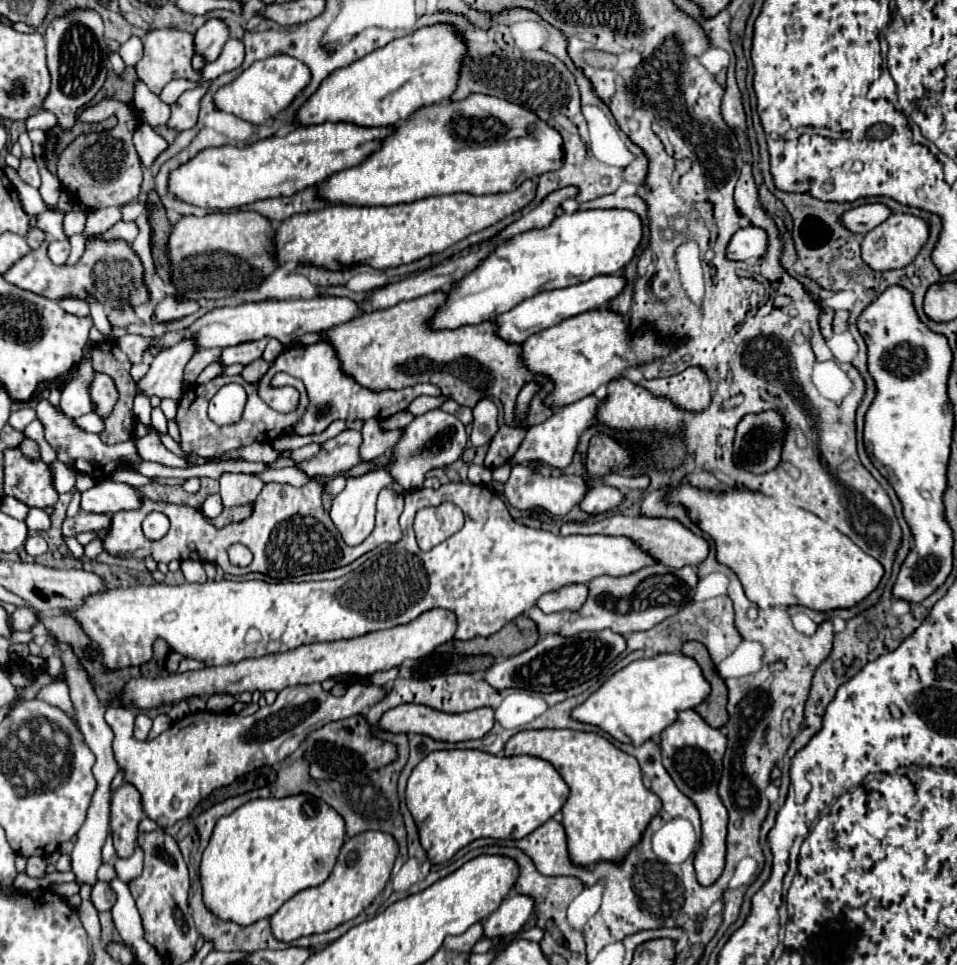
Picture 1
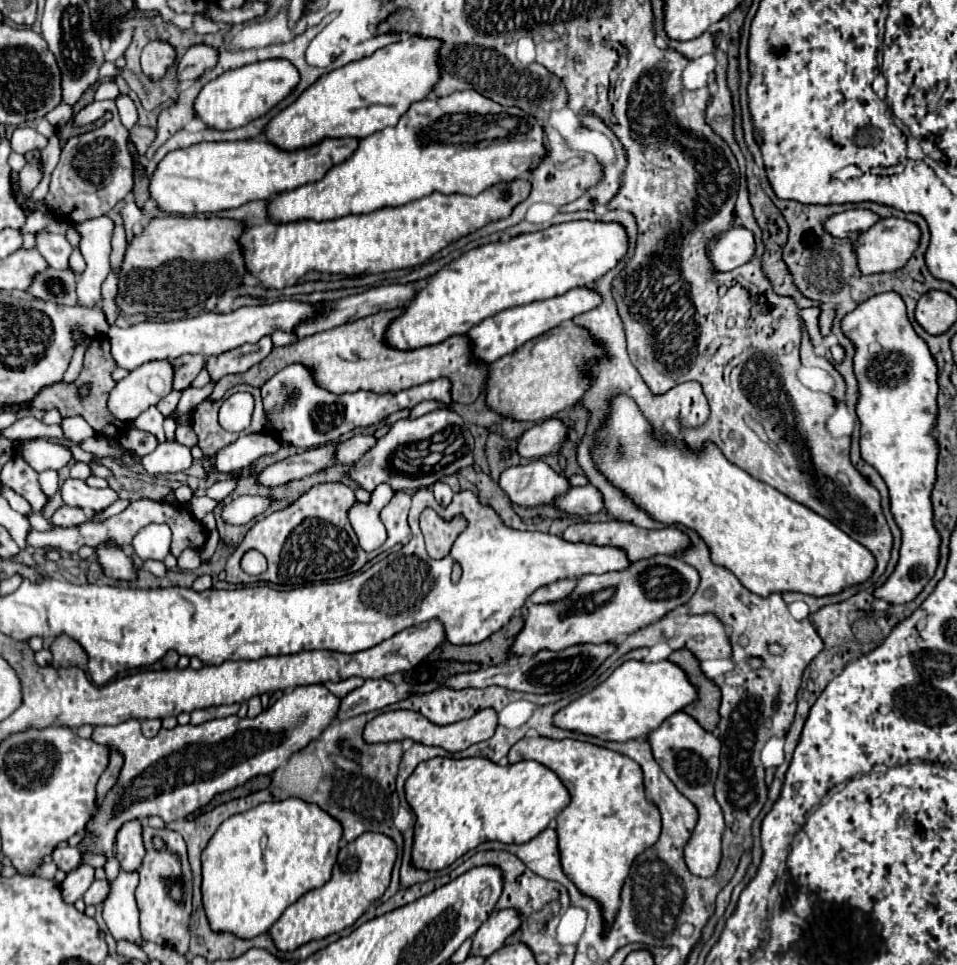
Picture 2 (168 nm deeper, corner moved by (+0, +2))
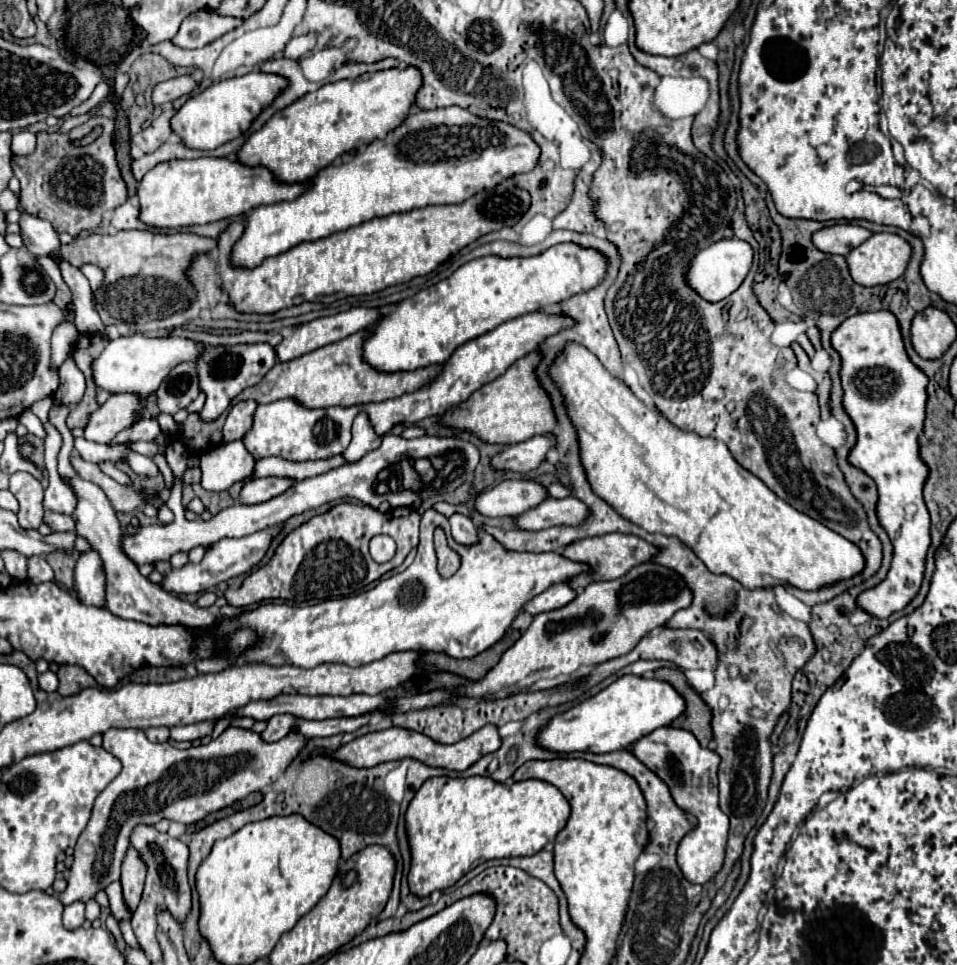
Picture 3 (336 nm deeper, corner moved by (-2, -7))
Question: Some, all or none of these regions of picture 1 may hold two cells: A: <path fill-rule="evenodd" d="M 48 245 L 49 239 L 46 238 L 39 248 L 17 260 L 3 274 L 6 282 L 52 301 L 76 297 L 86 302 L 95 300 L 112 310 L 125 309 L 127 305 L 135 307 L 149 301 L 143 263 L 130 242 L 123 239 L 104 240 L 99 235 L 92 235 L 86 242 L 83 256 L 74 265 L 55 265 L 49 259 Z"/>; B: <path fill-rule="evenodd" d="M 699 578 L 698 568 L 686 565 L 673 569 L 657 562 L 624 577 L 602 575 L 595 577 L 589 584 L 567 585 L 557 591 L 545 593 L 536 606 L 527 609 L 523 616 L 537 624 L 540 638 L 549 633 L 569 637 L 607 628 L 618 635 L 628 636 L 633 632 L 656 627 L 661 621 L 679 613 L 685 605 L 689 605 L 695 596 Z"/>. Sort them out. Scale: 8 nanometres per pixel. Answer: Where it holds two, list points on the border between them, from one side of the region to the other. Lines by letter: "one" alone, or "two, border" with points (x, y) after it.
A: one
B: two, border (588, 584), (587, 596), (577, 610), (561, 610), (548, 613), (536, 606)

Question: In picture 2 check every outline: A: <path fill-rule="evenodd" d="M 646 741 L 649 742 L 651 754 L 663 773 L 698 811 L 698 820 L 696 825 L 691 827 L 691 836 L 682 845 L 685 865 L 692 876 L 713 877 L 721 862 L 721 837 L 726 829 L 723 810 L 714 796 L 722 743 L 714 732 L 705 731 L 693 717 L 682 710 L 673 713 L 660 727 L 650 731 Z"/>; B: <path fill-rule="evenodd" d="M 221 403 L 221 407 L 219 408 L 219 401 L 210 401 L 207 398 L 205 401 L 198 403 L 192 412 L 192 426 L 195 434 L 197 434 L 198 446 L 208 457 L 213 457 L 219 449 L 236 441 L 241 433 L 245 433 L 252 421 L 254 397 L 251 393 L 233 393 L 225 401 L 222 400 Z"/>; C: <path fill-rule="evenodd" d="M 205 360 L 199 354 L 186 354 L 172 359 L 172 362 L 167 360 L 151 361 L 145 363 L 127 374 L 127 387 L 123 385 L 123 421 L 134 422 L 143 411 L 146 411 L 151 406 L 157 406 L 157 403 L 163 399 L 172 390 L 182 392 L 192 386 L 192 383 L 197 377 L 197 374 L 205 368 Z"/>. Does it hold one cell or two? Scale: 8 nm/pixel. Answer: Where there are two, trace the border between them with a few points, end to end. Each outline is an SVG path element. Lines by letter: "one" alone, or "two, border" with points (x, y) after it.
A: one
B: two, border (220, 408), (217, 413), (218, 422), (226, 430), (240, 433)
C: two, border (172, 362), (171, 386), (173, 389)

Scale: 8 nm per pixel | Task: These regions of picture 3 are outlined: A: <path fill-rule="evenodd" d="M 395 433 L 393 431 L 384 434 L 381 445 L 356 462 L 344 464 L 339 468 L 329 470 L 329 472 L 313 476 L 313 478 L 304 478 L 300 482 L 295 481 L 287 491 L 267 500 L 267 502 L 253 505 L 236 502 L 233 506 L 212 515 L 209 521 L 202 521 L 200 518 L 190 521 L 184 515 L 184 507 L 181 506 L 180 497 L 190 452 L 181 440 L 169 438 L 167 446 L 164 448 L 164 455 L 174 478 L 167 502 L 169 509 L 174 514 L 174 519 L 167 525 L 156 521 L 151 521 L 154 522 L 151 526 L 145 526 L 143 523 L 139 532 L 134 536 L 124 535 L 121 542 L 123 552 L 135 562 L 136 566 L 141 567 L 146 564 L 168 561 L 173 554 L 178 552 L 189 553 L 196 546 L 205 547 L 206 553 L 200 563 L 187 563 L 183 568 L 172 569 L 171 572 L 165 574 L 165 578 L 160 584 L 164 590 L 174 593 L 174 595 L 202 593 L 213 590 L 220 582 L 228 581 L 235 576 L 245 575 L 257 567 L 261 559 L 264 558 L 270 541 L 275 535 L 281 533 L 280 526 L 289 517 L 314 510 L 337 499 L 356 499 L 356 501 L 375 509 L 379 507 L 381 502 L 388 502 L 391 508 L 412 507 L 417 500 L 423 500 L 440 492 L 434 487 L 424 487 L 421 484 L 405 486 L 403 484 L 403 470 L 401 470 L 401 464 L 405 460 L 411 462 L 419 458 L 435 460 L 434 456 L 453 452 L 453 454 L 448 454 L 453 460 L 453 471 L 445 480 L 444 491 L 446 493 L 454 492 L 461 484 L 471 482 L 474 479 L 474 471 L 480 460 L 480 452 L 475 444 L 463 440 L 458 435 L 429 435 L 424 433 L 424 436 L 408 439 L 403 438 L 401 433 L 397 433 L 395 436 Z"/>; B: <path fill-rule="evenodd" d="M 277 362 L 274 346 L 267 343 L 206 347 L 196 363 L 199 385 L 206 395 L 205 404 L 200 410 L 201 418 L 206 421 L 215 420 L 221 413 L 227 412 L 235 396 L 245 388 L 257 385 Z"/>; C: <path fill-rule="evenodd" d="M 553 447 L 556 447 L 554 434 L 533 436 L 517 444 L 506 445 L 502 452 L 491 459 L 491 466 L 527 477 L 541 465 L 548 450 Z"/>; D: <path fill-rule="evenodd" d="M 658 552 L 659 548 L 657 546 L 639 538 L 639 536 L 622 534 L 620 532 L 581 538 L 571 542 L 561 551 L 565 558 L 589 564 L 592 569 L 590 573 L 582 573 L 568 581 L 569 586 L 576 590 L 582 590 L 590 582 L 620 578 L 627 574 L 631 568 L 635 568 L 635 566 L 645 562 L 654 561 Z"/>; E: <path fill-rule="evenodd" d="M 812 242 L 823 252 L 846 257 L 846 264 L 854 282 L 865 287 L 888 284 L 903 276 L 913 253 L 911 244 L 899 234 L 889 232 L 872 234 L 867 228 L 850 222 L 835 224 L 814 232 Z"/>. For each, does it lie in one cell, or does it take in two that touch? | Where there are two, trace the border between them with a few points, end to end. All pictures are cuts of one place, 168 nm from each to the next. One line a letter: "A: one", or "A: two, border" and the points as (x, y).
A: two, border (280, 525), (277, 524), (260, 529), (241, 537), (222, 537), (206, 549)
B: one
C: one
D: one
E: two, border (872, 234), (857, 245), (846, 257)

